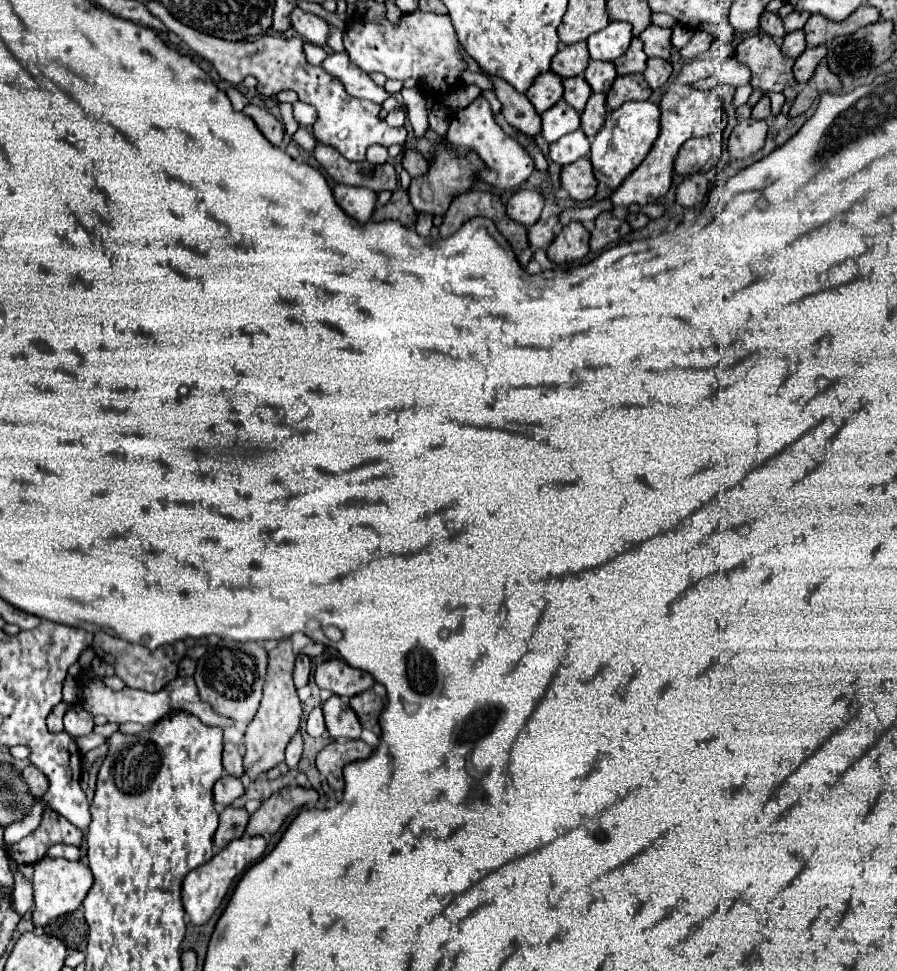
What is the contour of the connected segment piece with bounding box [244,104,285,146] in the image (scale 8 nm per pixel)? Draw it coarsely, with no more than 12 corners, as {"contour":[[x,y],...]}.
{"contour":[[252,104],[244,114],[274,146],[280,146],[285,128],[266,108]]}

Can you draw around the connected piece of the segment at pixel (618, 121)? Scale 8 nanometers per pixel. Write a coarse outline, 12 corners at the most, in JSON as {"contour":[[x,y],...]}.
{"contour":[[626,102],[592,142],[594,176],[616,190],[660,134],[658,102]]}

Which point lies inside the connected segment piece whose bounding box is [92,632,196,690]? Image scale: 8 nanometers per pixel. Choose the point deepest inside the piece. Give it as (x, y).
(135, 665)

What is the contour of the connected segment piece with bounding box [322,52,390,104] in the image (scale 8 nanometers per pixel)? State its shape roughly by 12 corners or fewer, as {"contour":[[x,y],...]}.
{"contour":[[334,52],[322,68],[338,78],[354,98],[382,104],[390,94],[350,62]]}

